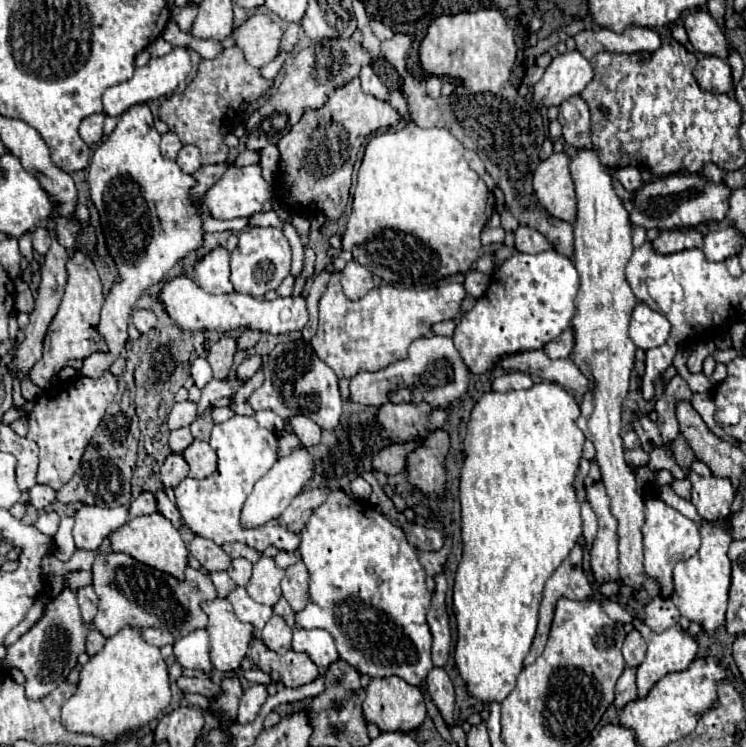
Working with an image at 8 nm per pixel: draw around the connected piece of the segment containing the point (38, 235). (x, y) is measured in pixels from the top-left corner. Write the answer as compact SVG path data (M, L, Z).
M38 225L38 227L34 229L34 233L32 233L32 245L34 245L34 249L36 249L40 255L44 255L44 253L48 251L48 247L50 247L50 237L48 237L48 231L46 231L44 225Z

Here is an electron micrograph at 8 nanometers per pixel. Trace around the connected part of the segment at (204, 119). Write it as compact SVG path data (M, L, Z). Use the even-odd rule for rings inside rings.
M230 47L230 49L224 49L214 59L200 59L194 79L186 85L182 93L174 93L160 105L158 117L170 127L172 133L180 137L184 145L190 143L202 151L204 165L226 163L230 149L224 145L222 139L230 131L230 121L238 109L238 103L256 101L272 85L274 85L274 79L264 79L256 67L244 61L238 47Z

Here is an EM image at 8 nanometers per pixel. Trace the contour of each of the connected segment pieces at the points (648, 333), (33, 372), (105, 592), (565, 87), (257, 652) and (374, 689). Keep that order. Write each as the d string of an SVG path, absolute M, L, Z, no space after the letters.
M638 303L630 317L628 335L636 343L636 347L646 351L662 345L668 339L670 323L666 321L666 317L662 317L662 313L650 309L644 303Z
M80 251L72 253L66 269L68 269L66 293L62 297L62 303L58 307L58 313L56 313L54 321L48 327L48 333L46 333L46 339L44 339L42 359L30 369L30 379L40 389L44 389L68 361L86 359L92 351L106 349L106 345L102 345L102 337L98 337L98 331L96 331L96 325L98 325L98 319L100 319L100 309L102 309L102 303L104 303L102 283L100 283L98 271L96 271L92 259L88 259Z
M104 553L98 555L92 567L94 591L98 595L98 615L94 617L94 627L104 635L112 637L124 627L156 627L166 629L180 639L196 629L206 627L206 613L200 603L216 597L214 583L198 569L186 567L186 579L178 581L168 573L148 567L126 553Z
M568 51L554 57L546 67L542 79L532 87L532 101L542 107L560 105L562 101L578 95L594 77L590 61L578 51Z
M260 639L252 641L250 659L258 669L268 673L274 683L282 683L284 687L300 687L312 683L320 673L306 653L288 651L288 655L278 655L270 651Z
M396 675L384 679L372 679L366 689L364 719L374 721L380 727L380 731L414 731L426 719L424 697L416 685L410 685Z

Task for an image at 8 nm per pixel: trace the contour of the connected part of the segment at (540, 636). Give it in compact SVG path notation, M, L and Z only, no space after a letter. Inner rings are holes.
M576 545L570 555L568 555L570 565L566 565L566 559L562 561L562 565L554 571L554 575L546 581L544 587L544 599L540 605L540 615L538 615L538 631L534 637L534 643L524 659L524 665L530 665L536 661L536 657L544 651L548 633L550 633L550 625L552 625L552 613L554 613L554 605L560 597L567 597L571 600L590 599L592 597L592 587L584 575L582 569L582 547Z

